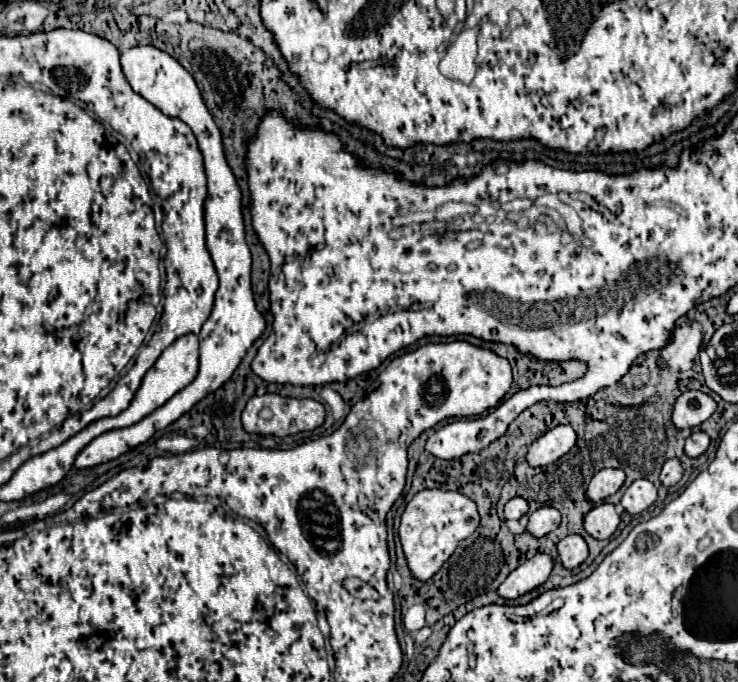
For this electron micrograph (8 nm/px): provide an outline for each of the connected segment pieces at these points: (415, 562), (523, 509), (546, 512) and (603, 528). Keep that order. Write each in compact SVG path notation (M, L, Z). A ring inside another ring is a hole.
M424 489L416 493L402 513L402 523L398 531L412 575L420 581L428 581L454 553L456 545L476 531L478 523L480 517L476 503L458 491Z
M512 497L506 505L504 505L504 517L518 521L524 513L528 513L528 503L524 497Z
M540 507L534 513L530 513L530 521L528 521L528 531L534 537L544 537L550 531L554 531L560 525L560 513L554 507Z
M602 503L590 509L584 515L584 529L594 537L594 539L608 539L620 523L620 515L616 513L612 503Z

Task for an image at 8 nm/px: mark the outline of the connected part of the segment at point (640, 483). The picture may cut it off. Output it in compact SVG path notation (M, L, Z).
M636 479L622 495L622 507L630 513L630 515L636 515L636 513L642 513L646 511L650 505L654 505L656 501L656 487L652 481L648 479Z

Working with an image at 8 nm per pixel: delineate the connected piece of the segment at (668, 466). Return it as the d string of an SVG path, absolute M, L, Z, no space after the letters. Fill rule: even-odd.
M668 459L666 463L664 463L664 467L662 467L662 471L660 471L660 481L662 481L662 485L666 485L666 487L672 487L672 485L676 485L680 479L682 479L682 465L680 465L680 461L678 459Z

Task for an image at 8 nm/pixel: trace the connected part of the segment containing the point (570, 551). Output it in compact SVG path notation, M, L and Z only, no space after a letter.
M566 535L558 543L558 555L566 569L574 569L588 557L588 545L580 535Z

